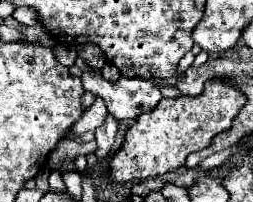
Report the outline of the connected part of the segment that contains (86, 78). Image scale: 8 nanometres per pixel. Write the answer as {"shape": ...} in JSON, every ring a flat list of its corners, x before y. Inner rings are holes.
{"shape":[[83,58,75,60,77,68,81,68,81,82,87,92,101,96,107,104,107,110,113,118,137,118,143,112,151,112,157,102,163,98,159,88,145,78,125,78,121,76,117,84,107,82,99,70,87,66]]}

